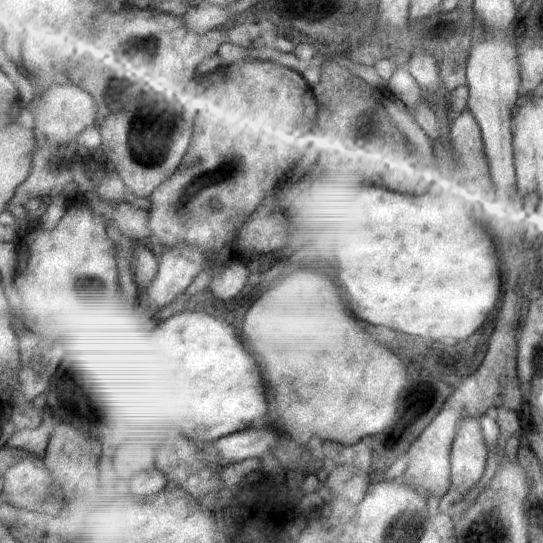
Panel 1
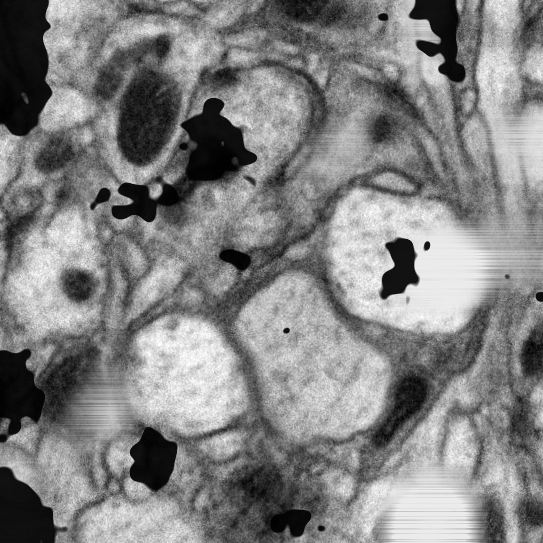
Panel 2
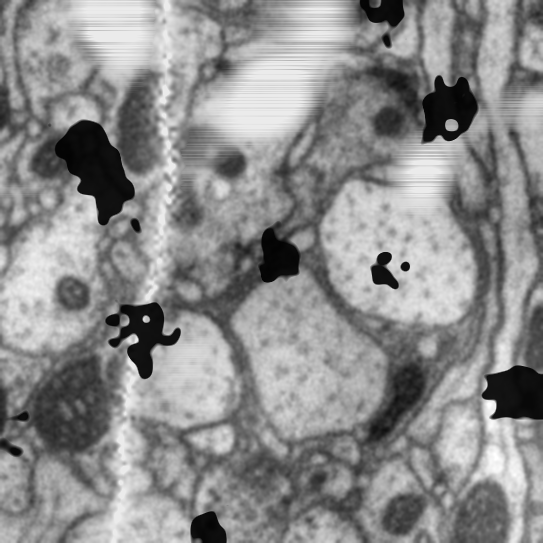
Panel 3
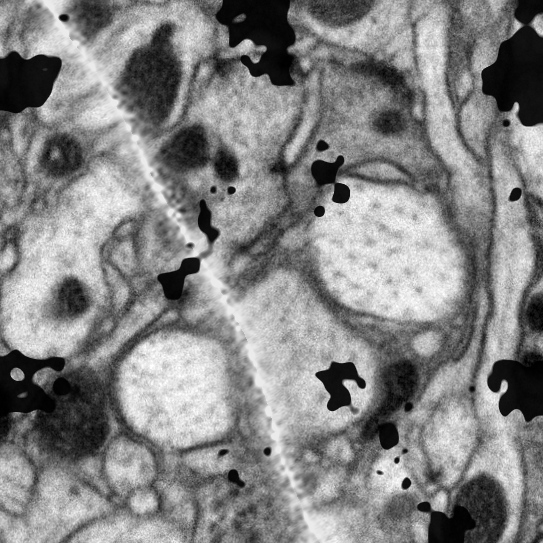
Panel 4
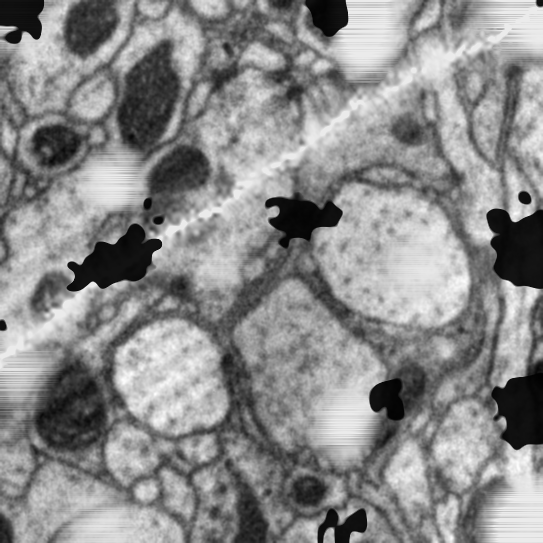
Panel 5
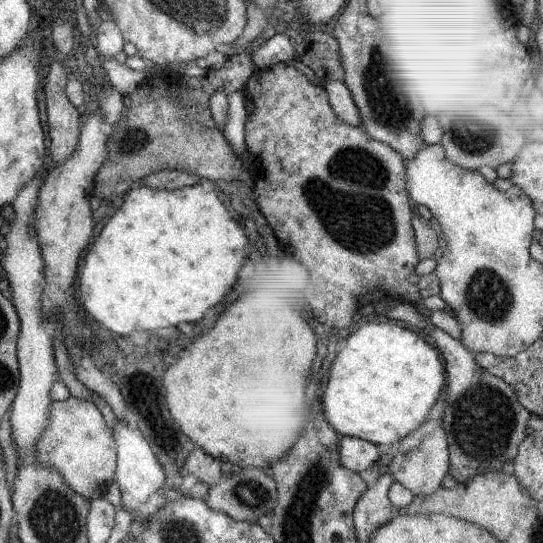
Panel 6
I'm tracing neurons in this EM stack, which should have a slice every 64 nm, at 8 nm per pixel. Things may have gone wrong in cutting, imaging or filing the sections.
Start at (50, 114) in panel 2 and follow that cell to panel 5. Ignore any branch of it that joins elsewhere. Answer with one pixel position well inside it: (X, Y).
(94, 98)

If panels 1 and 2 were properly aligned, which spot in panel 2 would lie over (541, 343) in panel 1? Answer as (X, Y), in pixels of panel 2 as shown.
(533, 340)

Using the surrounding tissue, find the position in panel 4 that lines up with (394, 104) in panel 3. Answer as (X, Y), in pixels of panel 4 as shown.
(388, 102)

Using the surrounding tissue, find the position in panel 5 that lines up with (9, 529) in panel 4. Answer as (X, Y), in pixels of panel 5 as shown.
(11, 515)

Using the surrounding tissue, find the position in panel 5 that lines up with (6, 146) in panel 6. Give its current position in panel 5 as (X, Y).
(542, 142)

